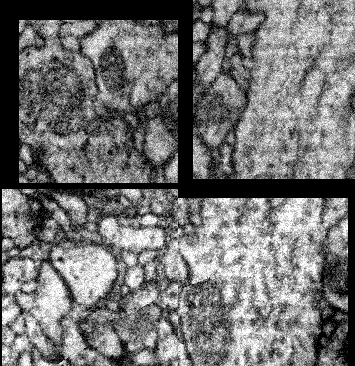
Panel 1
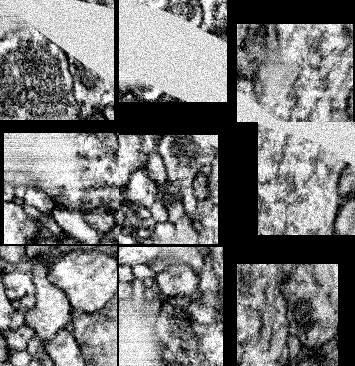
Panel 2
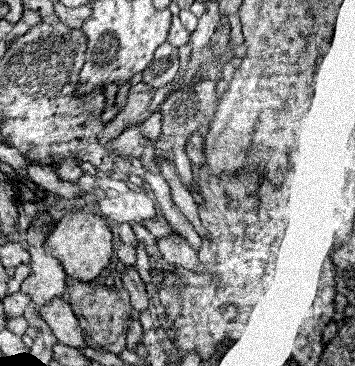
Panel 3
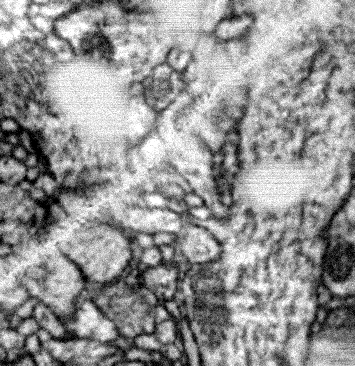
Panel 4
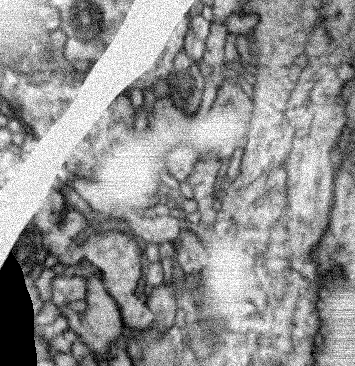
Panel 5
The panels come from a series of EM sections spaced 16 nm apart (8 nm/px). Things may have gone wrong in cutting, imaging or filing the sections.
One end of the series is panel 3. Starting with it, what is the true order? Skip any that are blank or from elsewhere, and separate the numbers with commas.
3, 2, 5, 4, 1

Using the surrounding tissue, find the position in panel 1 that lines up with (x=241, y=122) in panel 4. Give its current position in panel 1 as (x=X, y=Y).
(x=239, y=126)

